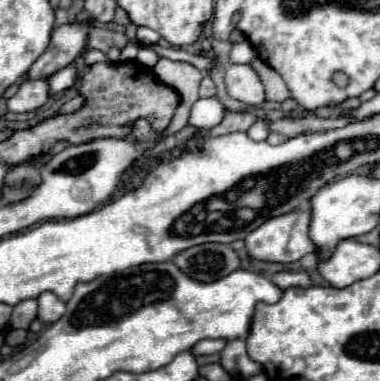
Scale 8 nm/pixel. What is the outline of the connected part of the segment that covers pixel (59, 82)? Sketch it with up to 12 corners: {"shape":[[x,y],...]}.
{"shape":[[76,63],[50,77],[50,95],[70,89],[78,79]]}

